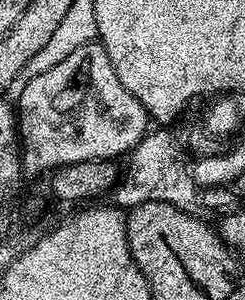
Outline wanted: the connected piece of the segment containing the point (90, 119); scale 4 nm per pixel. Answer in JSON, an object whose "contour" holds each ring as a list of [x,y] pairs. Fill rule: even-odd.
{"contour":[[[101,42],[80,45],[60,65],[52,65],[48,73],[25,80],[21,87],[16,118],[22,169],[27,176],[45,176],[80,161],[114,161],[117,155],[129,156],[148,133],[148,116],[142,102],[120,85],[120,77],[116,77],[116,69],[112,69]]]}

